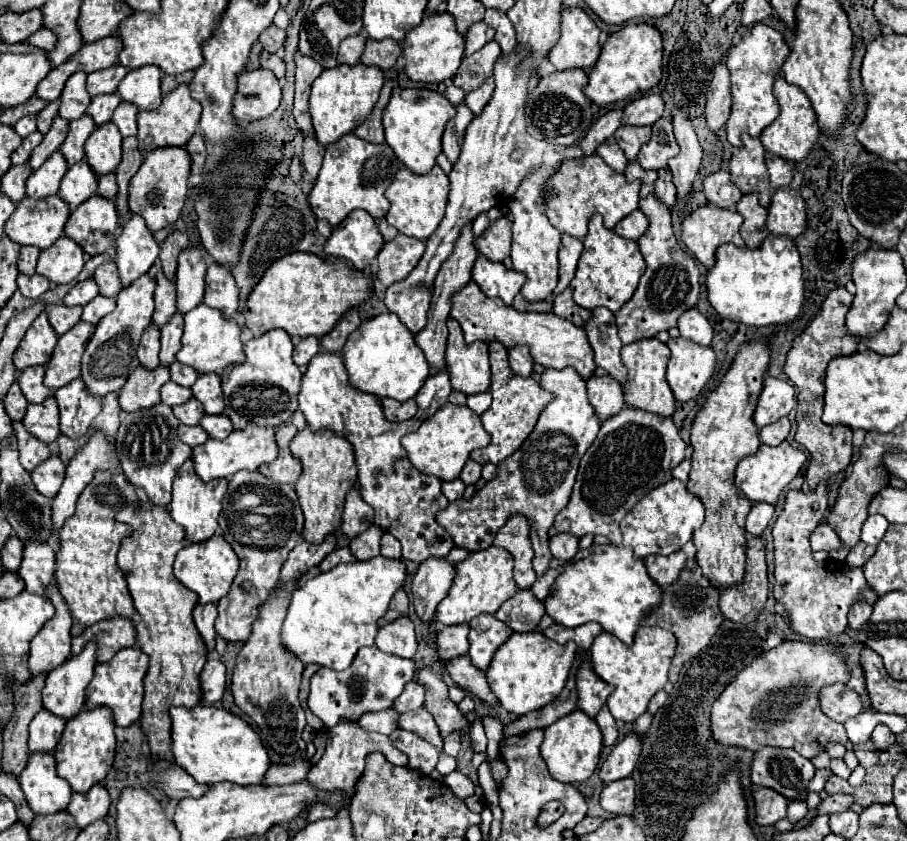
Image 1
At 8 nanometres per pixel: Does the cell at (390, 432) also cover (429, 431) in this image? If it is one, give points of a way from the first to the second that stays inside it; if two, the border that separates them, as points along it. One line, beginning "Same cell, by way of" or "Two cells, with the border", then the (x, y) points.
Two cells, with the border (442, 482), (432, 475), (421, 473), (411, 465), (402, 440), (409, 433), (417, 431), (425, 419), (432, 417), (441, 407), (444, 407), (449, 402)

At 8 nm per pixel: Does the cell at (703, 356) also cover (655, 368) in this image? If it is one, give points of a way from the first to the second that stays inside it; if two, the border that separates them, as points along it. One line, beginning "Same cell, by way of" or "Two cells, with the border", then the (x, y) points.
Two cells, with the border (666, 343), (670, 349), (670, 361), (666, 368), (666, 378), (678, 403)

